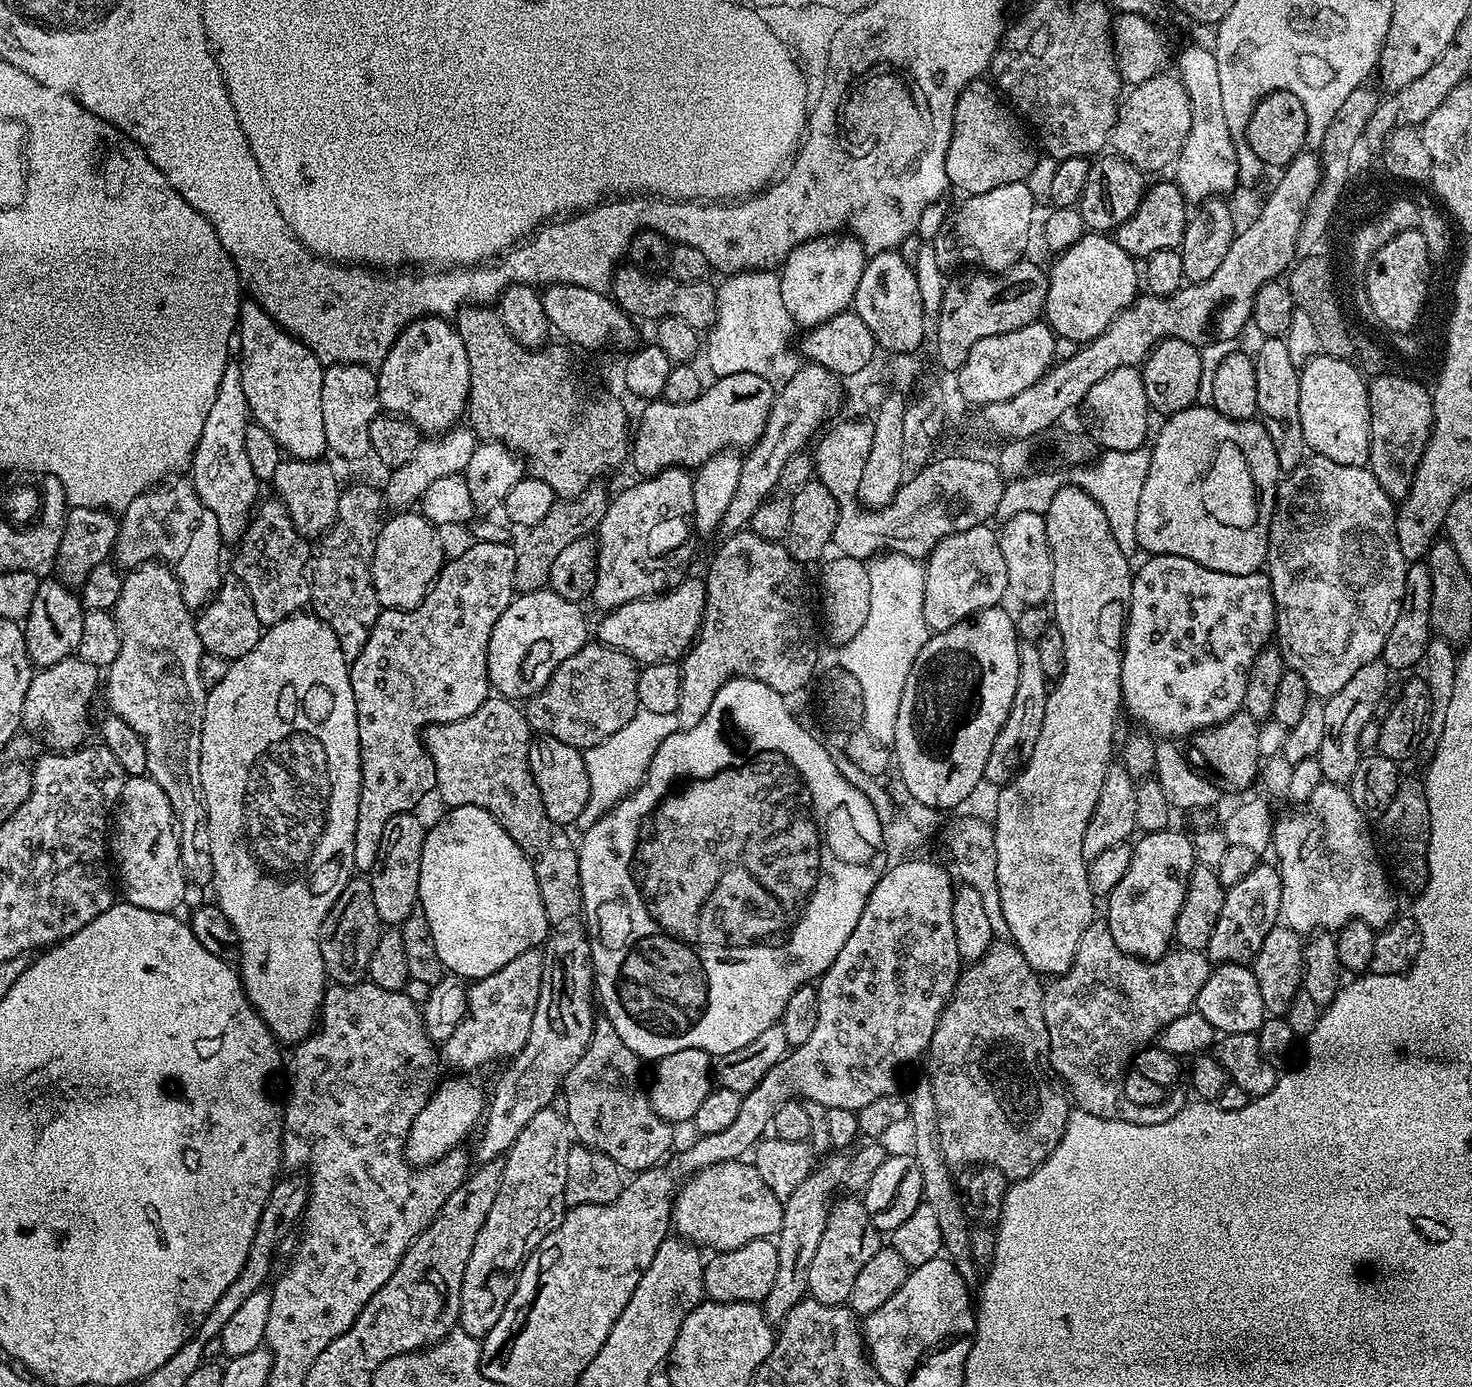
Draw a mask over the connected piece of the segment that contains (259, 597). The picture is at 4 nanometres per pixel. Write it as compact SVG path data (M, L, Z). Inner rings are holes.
M279 498L261 499L248 521L248 529L235 545L231 575L239 578L254 602L261 626L271 626L286 618L303 613L310 604L310 544L298 534L290 514Z

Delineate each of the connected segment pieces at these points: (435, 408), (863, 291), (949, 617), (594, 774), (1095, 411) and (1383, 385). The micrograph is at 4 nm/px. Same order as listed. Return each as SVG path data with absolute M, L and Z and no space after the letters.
M423 316L410 322L390 346L375 375L380 408L409 420L420 433L439 434L461 423L468 407L470 362L451 319Z
M903 251L878 252L867 257L862 270L862 282L858 282L858 290L852 299L852 308L870 326L870 334L874 334L877 345L888 352L912 352L924 340L924 315L926 309L918 294L918 281L913 265L903 256Z
M979 524L942 538L928 555L924 564L922 614L928 619L929 629L943 630L983 608L997 607L1007 592L1006 561L1002 558L997 529Z
M638 710L634 718L630 718L622 730L618 730L618 734L606 738L606 742L598 742L598 746L583 749L586 774L590 774L590 802L586 802L586 810L582 810L579 827L587 830L594 822L601 820L618 801L635 792L643 782L658 746L662 746L670 734L680 729L675 712L650 714Z
M1119 368L1106 378L1094 382L1088 393L1084 395L1082 413L1087 435L1101 449L1110 451L1133 451L1145 445L1148 436L1148 416L1150 409L1146 398L1146 388L1142 386L1140 368Z
M1401 376L1399 380L1374 378L1368 384L1370 454L1366 466L1393 502L1403 500L1410 490L1432 433L1432 393L1420 384L1423 383L1411 376Z

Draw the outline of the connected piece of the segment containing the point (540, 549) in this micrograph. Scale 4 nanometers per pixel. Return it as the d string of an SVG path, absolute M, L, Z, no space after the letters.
M600 486L588 488L580 496L557 499L556 505L538 522L538 526L527 529L523 533L524 541L515 545L514 558L514 589L517 593L538 592L548 588L550 566L558 559L558 554L570 542L583 536L592 536L602 522L608 509L609 493L604 493Z

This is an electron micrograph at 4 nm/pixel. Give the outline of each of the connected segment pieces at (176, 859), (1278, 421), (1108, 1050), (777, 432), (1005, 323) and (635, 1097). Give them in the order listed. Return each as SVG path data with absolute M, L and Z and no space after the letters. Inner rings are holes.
M146 774L127 777L122 786L122 794L114 809L114 827L110 832L110 860L114 865L119 887L120 884L124 887L123 899L127 903L155 912L172 912L179 906L180 895L186 889L180 861L180 837L174 823L170 800L166 798L166 794L162 794L158 782L154 782Z
M1270 336L1259 341L1260 349L1254 352L1256 365L1254 378L1258 378L1258 402L1256 411L1262 421L1270 442L1278 454L1281 473L1295 470L1306 459L1306 445L1302 434L1302 414L1298 414L1300 397L1300 368L1290 360L1287 342L1279 336Z
M1096 918L1090 926L1086 926L1086 934L1082 934L1078 942L1072 964L1044 990L1044 1021L1050 1038L1048 1061L1052 1064L1053 1073L1066 1085L1079 1111L1098 1118L1125 1120L1142 1126L1158 1126L1158 1122L1170 1122L1170 1118L1174 1118L1177 1110L1175 1103L1134 1106L1134 1102L1130 1102L1124 1093L1124 1074L1129 1071L1136 1053L1141 1048L1149 1047L1167 1024L1195 1009L1199 991L1212 969L1213 965L1204 952L1185 948L1170 950L1160 960L1128 956L1118 950L1114 934L1110 934L1108 929L1107 919Z
M808 362L775 393L766 426L758 442L747 449L742 459L738 487L734 490L734 498L718 529L721 537L727 538L748 528L750 518L754 518L754 510L758 510L758 506L762 506L762 502L773 495L774 489L779 485L782 466L786 466L786 462L790 462L794 454L805 451L809 447L808 439L812 435L815 437L829 423L827 420L831 418L832 412L839 410L840 384L836 381L836 376L833 369Z
M1028 258L1020 260L1011 268L995 274L978 274L969 280L952 280L943 285L943 296L938 305L936 316L936 360L948 374L959 372L964 365L966 354L974 346L974 342L982 342L982 338L990 338L998 334L1006 334L1010 330L1025 328L1037 323L1044 314L1044 302L1048 282L1045 269L1031 264Z
M606 1018L597 1019L592 1037L590 1038L590 1046L586 1046L586 1054L582 1054L582 1058L578 1058L578 1066L574 1066L574 1070L570 1070L570 1074L562 1085L562 1101L564 1100L566 1107L566 1119L574 1133L575 1139L579 1141L583 1147L593 1148L602 1154L606 1154L612 1159L617 1166L625 1173L635 1174L637 1172L645 1172L648 1168L655 1168L673 1151L672 1148L672 1132L673 1125L661 1118L654 1110L654 1106L648 1100L648 1094L645 1085L640 1085L640 1064L641 1057L634 1054L634 1050L630 1050L630 1046L626 1046L626 1042L622 1042L622 1038L618 1038L618 1030L614 1030L614 1026Z

